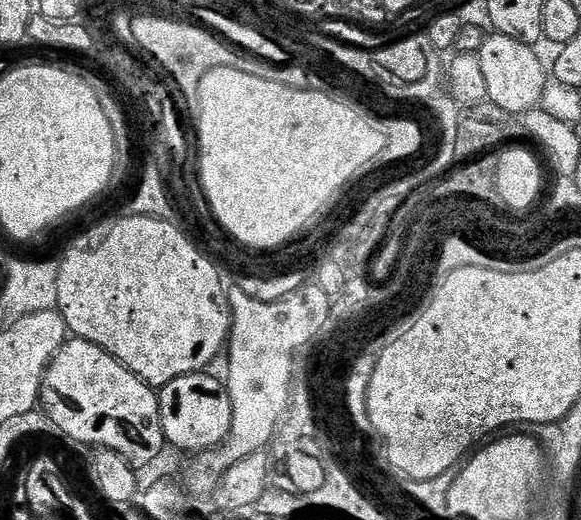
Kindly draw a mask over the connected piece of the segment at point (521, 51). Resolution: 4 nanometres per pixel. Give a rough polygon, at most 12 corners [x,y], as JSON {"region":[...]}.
{"region":[[499,33],[478,54],[487,102],[523,115],[550,82],[531,43]]}

